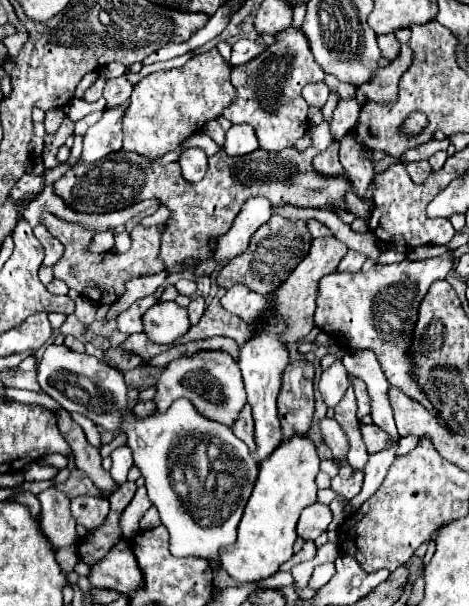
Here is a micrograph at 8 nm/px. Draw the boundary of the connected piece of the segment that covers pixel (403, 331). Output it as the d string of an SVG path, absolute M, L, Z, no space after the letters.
M447 250L439 258L427 258L419 262L405 260L401 264L389 266L375 264L371 270L355 274L333 272L321 280L321 296L317 296L315 326L327 334L333 334L347 350L371 348L377 354L389 384L399 386L407 396L425 404L425 408L429 408L433 414L437 414L437 410L429 404L421 386L415 384L409 376L411 364L405 354L413 324L417 322L421 300L425 298L433 280L441 280L453 270L453 262L453 250Z

